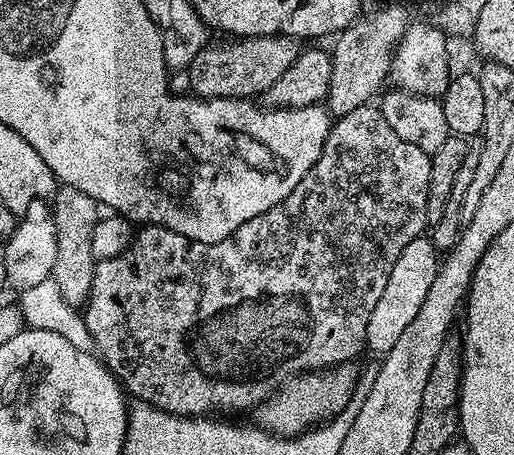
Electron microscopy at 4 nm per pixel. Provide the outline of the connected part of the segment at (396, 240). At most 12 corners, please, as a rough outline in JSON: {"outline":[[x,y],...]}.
{"outline":[[366,103],[222,242],[141,227],[82,317],[129,397],[255,409],[355,361],[429,227]]}

